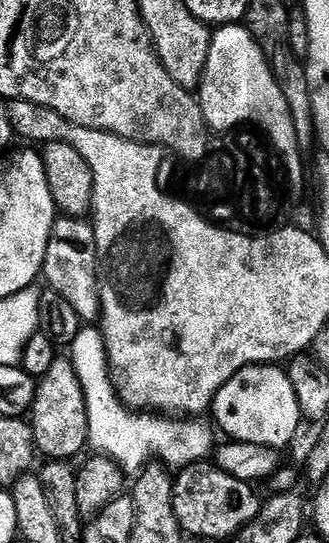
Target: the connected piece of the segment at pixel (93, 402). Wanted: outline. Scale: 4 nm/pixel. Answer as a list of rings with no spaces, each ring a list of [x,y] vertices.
[[[94,325],[83,326],[77,333],[76,339],[68,347],[68,356],[73,363],[73,370],[80,379],[81,389],[85,395],[85,405],[88,407],[89,439],[87,444],[95,452],[112,458],[128,475],[137,474],[148,462],[149,455],[156,455],[167,468],[180,470],[189,465],[197,464],[205,460],[210,451],[215,448],[214,437],[209,425],[198,417],[175,417],[152,411],[133,411],[121,401],[112,376],[109,357],[106,351],[106,341],[103,339],[101,330]]]

